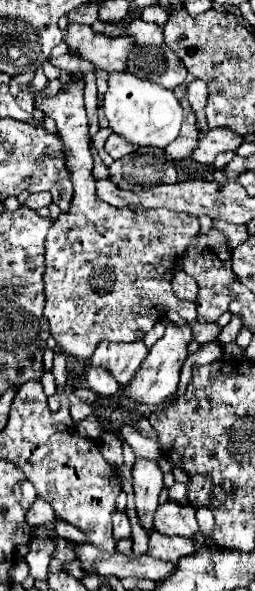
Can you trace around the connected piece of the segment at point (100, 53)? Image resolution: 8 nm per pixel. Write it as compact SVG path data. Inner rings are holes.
M71 24L65 42L69 50L75 50L81 58L105 72L125 72L129 52L133 50L133 40L129 40L129 36L107 38L85 24Z

